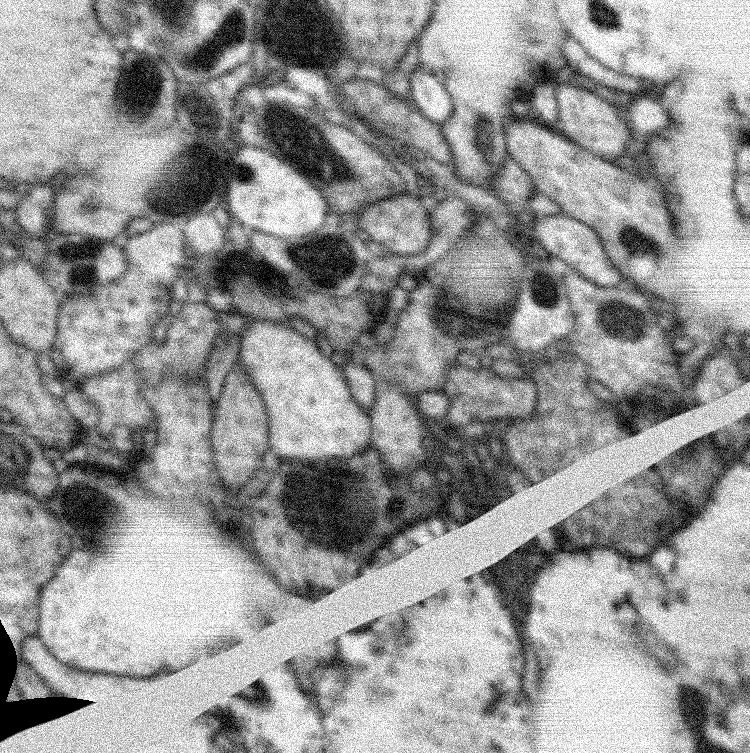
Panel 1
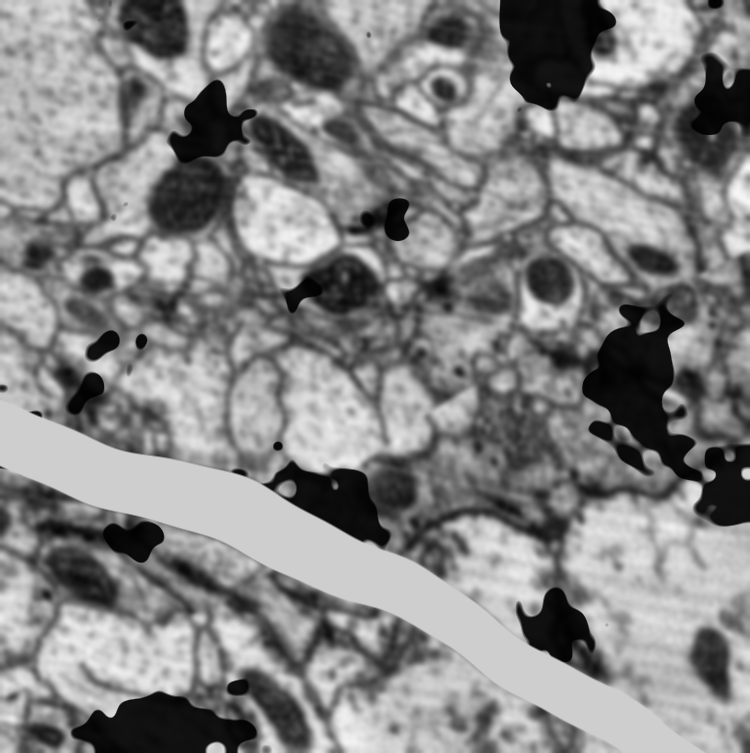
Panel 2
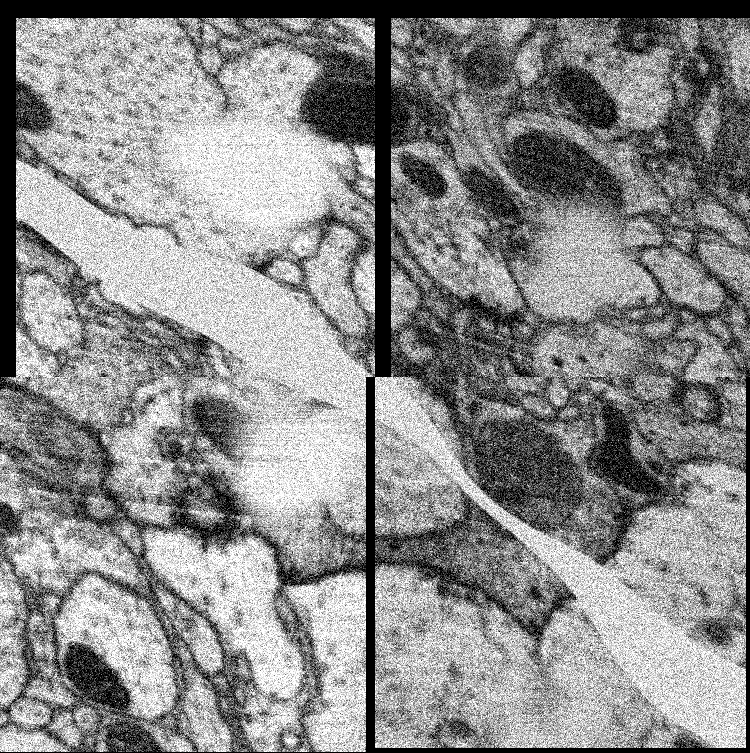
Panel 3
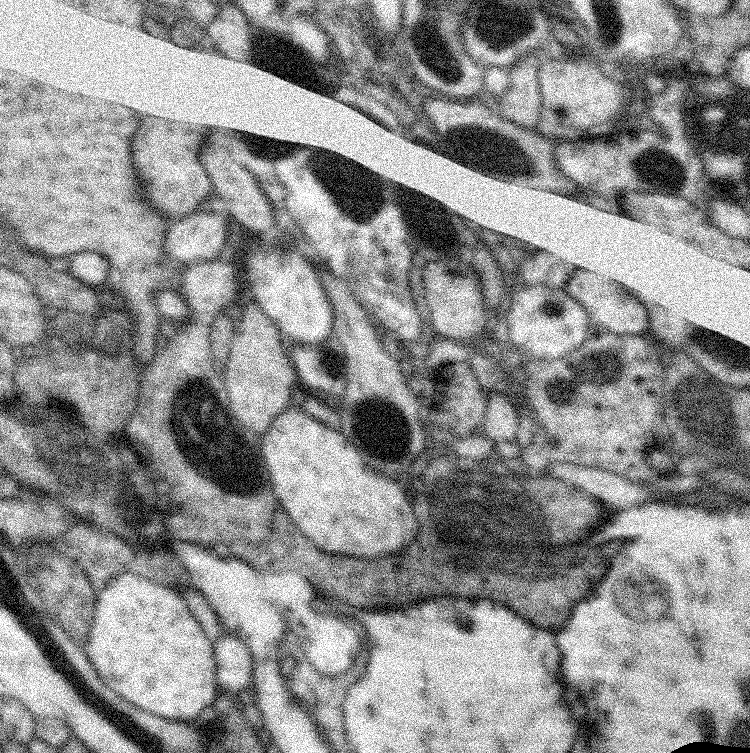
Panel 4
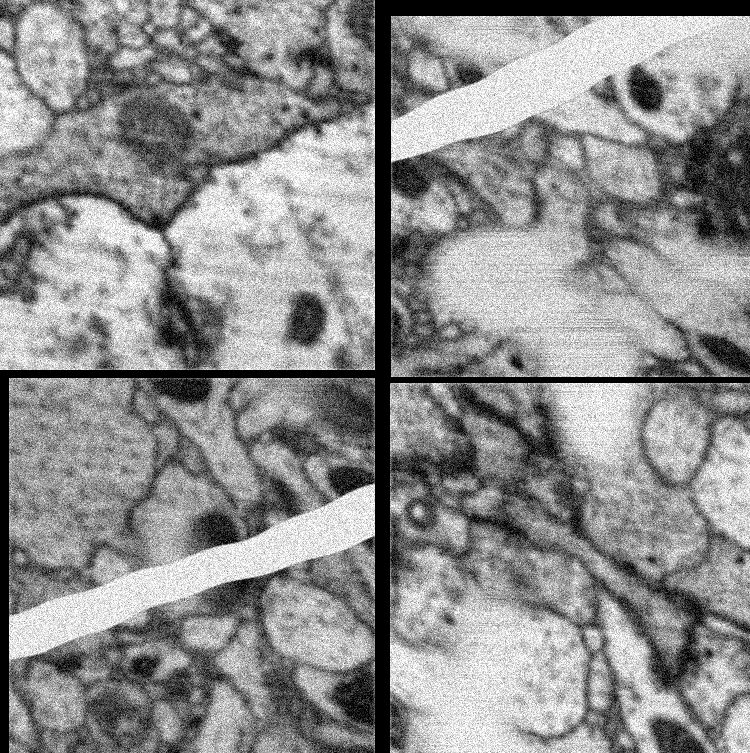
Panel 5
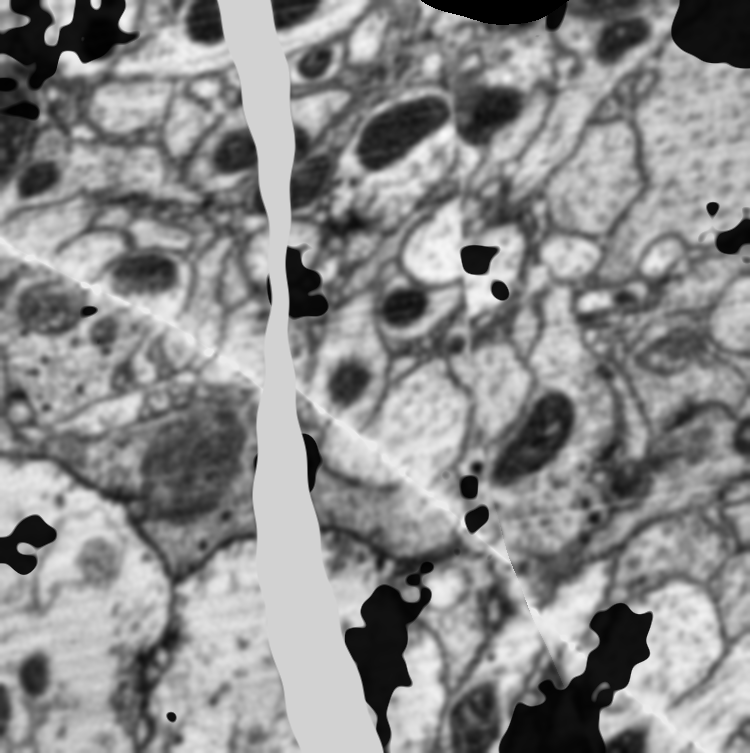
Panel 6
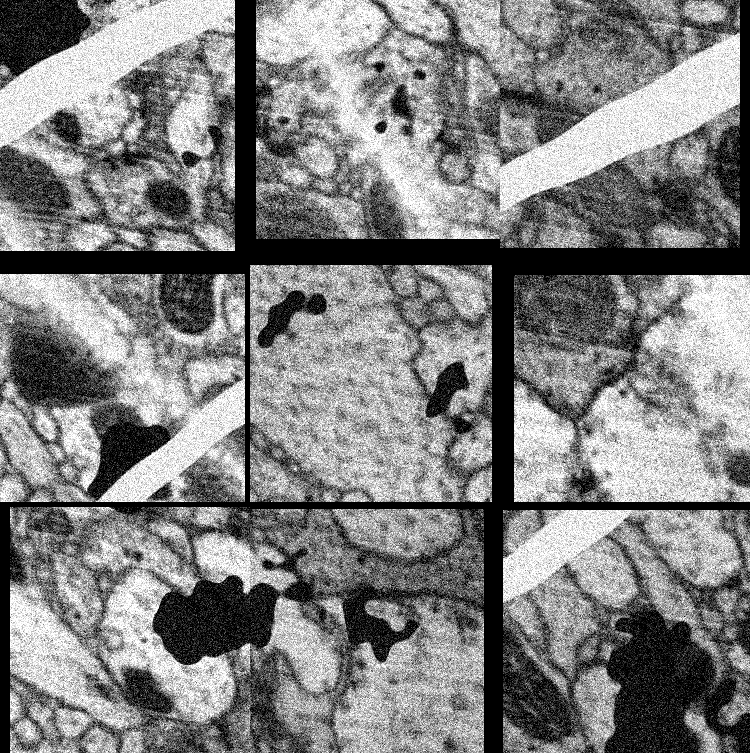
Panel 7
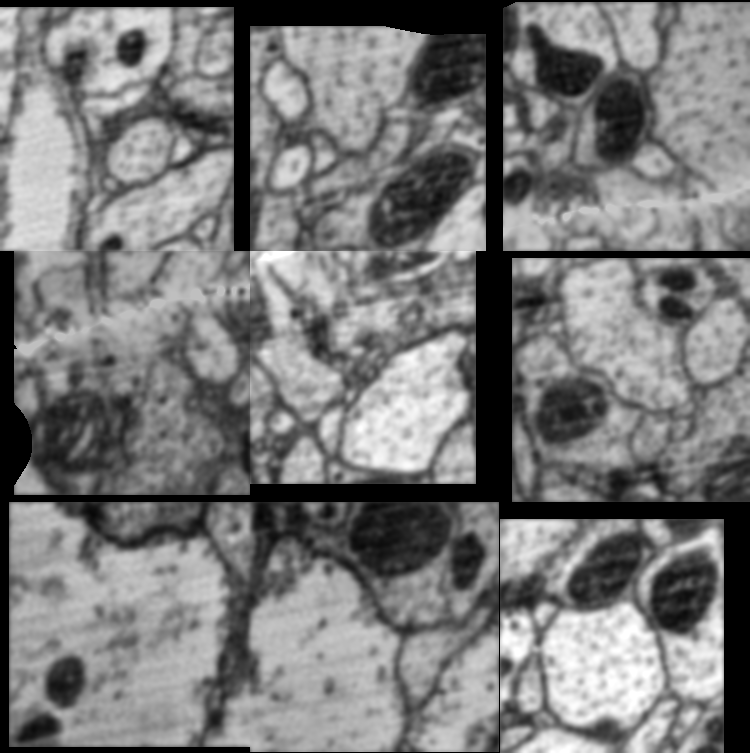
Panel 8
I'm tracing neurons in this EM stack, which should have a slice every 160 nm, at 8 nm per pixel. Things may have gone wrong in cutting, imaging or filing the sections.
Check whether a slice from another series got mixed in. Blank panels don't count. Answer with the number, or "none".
none

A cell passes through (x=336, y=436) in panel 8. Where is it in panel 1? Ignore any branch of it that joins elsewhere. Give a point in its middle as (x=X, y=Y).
(x=364, y=385)

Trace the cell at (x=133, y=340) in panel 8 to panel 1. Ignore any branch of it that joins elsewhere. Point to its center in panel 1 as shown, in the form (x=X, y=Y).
(x=616, y=337)

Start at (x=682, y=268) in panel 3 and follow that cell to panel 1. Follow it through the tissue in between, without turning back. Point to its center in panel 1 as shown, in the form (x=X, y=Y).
(x=575, y=242)

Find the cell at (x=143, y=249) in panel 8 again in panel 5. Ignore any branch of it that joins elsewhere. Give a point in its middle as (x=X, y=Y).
(x=721, y=333)

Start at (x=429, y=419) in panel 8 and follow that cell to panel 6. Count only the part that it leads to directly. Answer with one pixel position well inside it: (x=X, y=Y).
(x=416, y=430)

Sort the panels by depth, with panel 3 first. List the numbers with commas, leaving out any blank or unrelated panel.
3, 7, 4, 6, 5, 2, 1, 8

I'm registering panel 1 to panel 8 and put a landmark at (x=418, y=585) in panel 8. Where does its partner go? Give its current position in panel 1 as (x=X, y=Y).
(x=308, y=562)

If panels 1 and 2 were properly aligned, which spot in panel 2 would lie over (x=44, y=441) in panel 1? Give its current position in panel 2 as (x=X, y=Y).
(x=24, y=503)

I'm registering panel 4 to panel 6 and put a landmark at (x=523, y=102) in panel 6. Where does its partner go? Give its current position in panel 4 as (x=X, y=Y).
(x=257, y=49)

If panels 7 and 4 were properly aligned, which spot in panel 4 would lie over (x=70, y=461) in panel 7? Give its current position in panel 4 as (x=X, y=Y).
(x=298, y=218)

